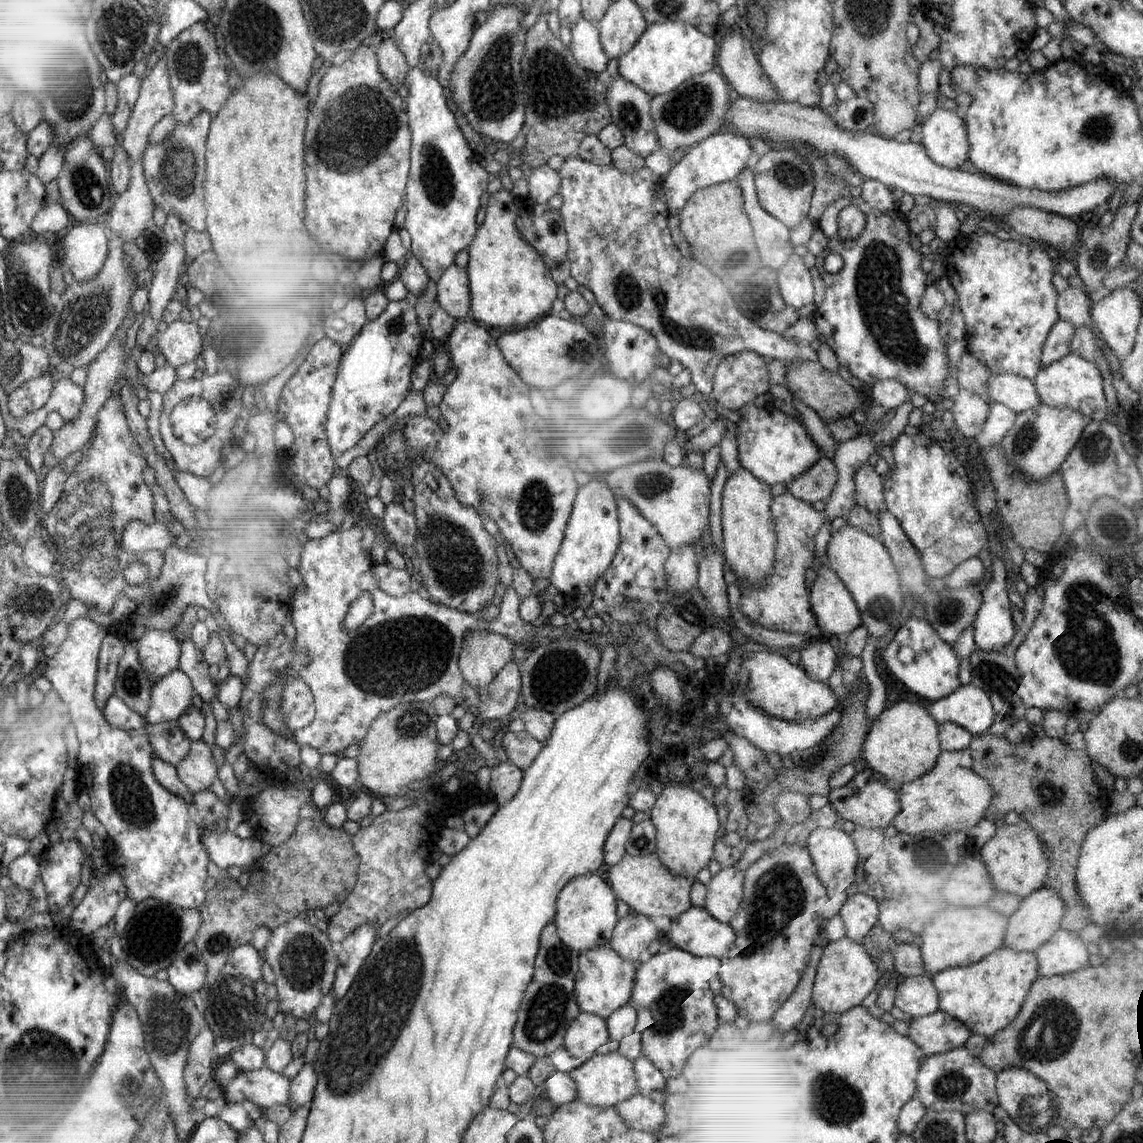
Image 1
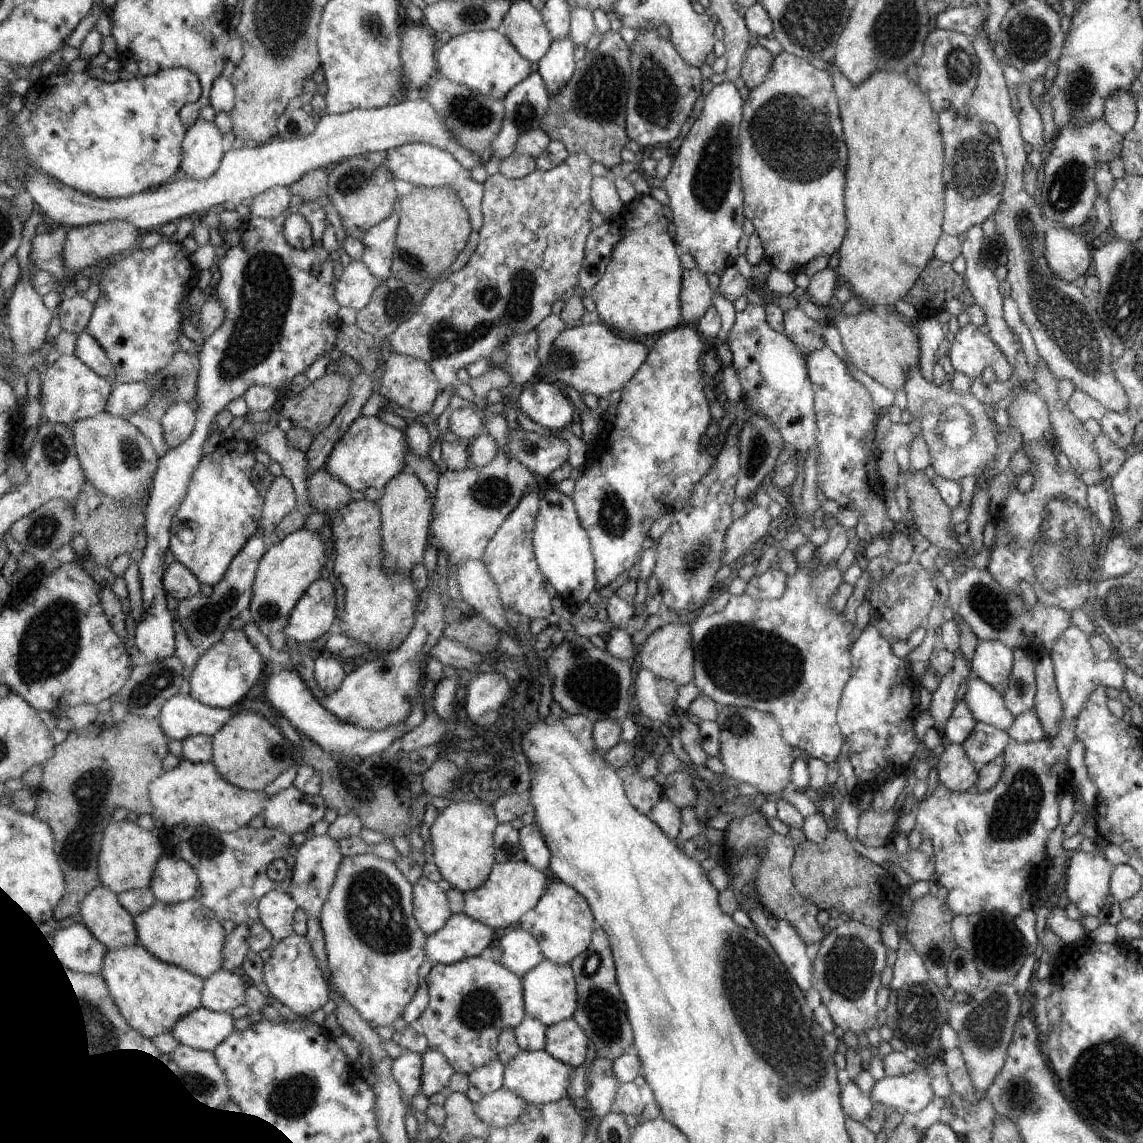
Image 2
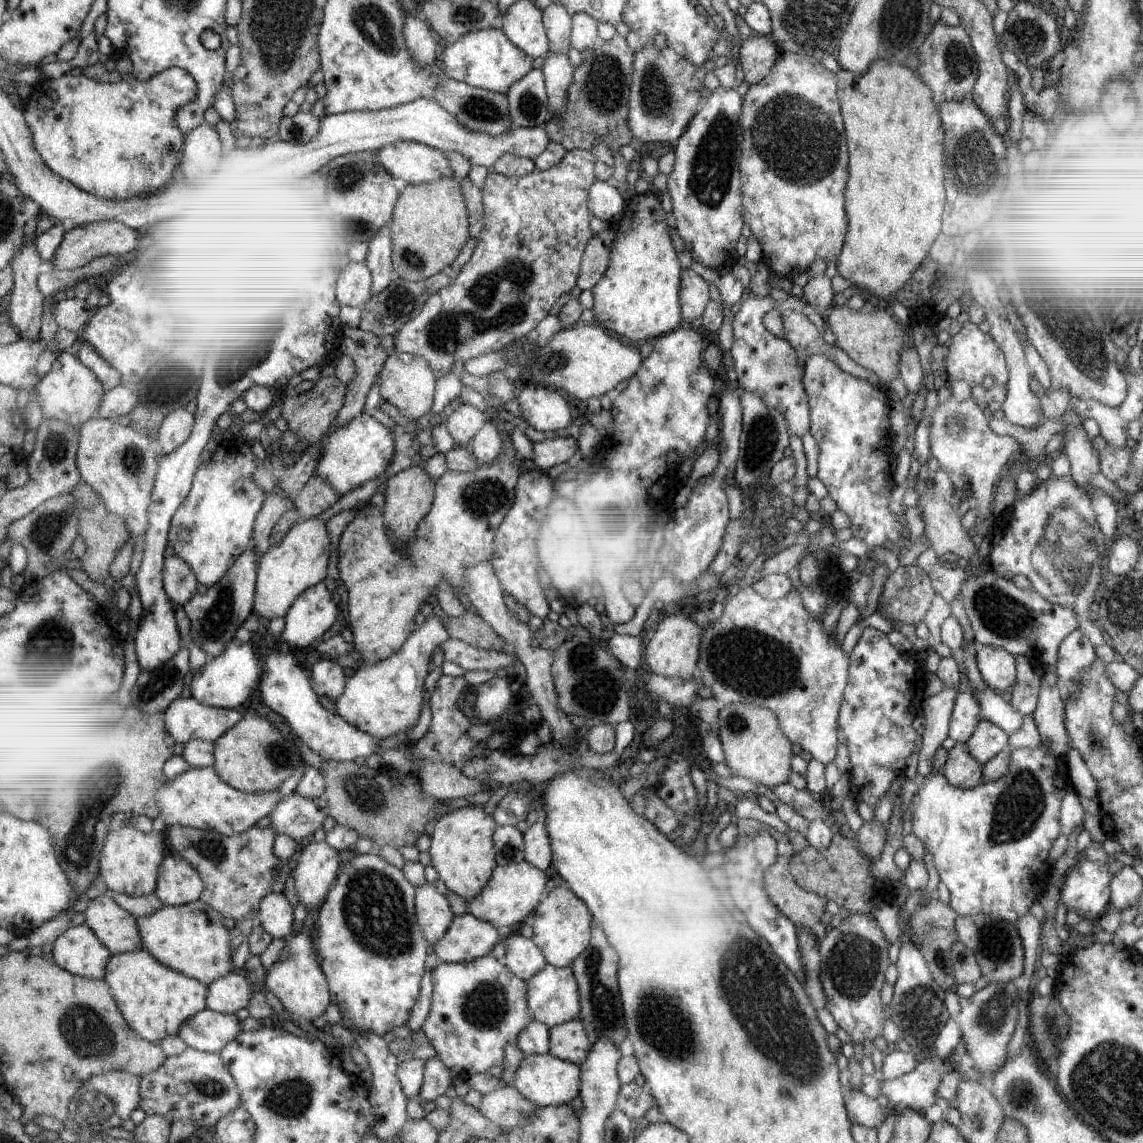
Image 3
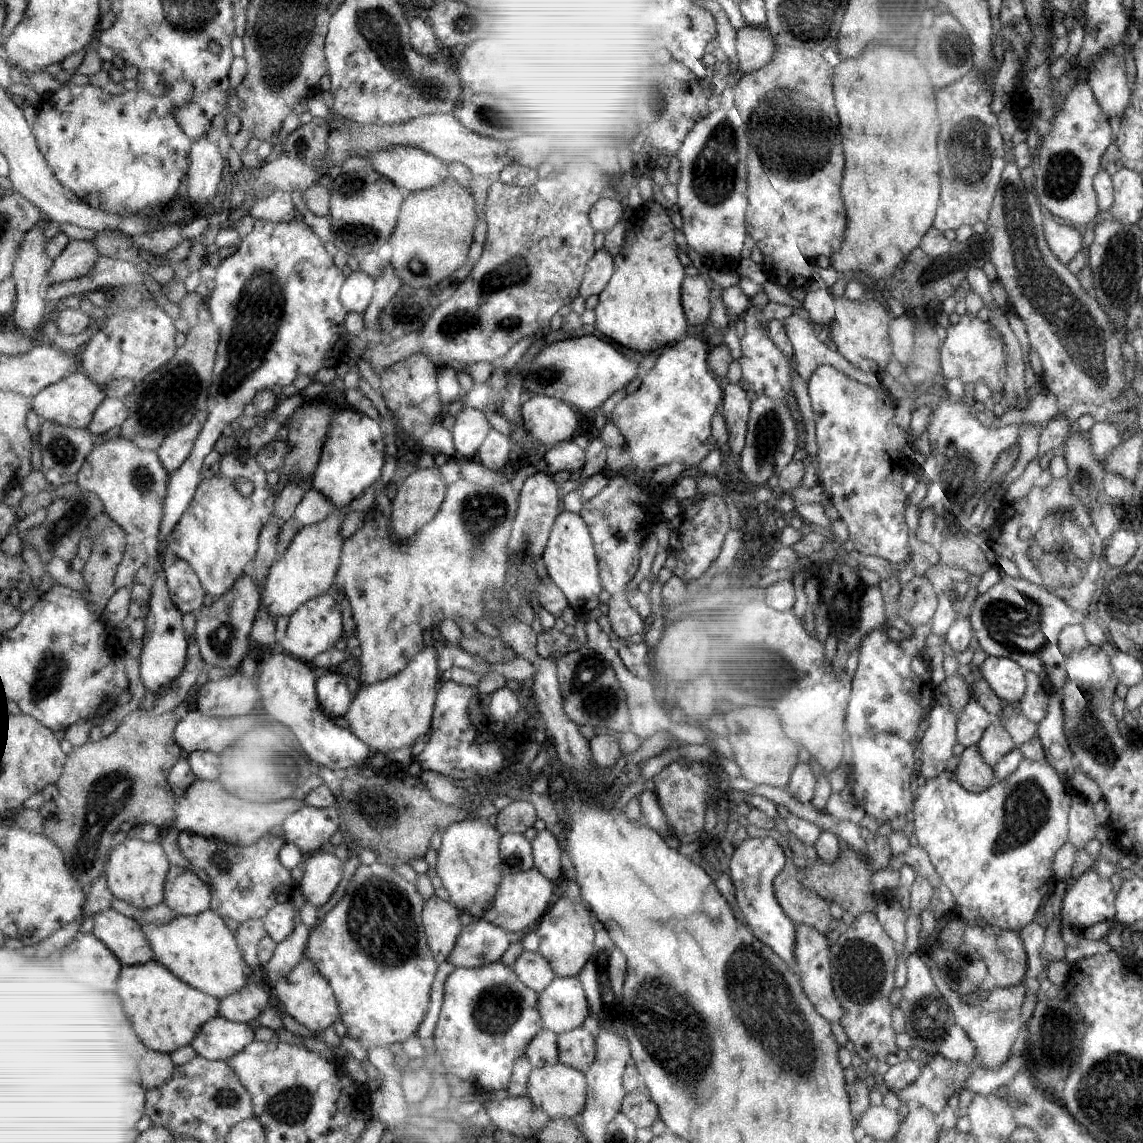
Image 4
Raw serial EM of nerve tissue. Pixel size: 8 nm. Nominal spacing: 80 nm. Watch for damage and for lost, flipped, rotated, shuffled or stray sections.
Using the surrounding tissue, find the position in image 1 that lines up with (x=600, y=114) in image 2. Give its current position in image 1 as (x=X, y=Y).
(x=549, y=108)

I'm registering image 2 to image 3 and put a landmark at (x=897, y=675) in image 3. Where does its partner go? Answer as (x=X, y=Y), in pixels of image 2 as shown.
(x=897, y=675)

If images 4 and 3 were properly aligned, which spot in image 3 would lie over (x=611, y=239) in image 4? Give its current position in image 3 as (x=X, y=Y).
(x=606, y=231)

